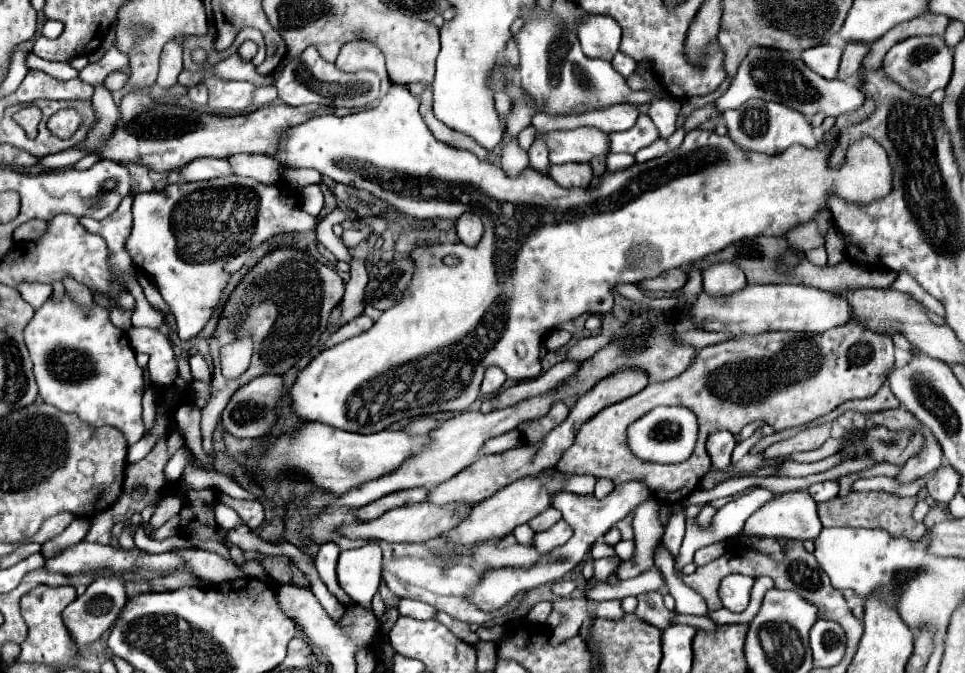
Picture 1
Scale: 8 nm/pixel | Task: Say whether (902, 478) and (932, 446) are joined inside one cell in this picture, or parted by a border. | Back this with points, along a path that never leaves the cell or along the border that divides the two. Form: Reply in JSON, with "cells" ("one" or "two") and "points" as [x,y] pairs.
{"cells":"one","points":[[924,467]]}

